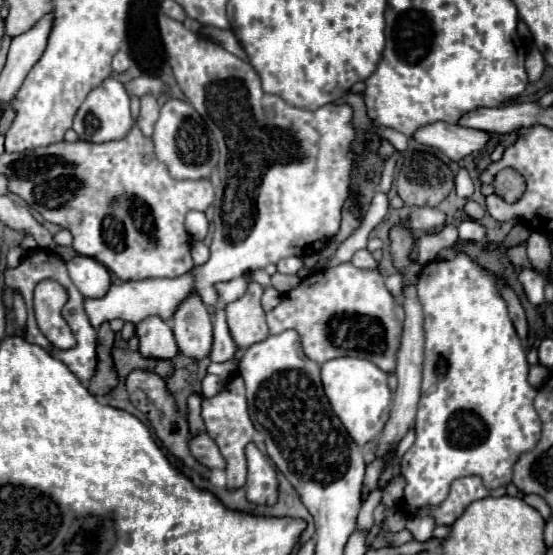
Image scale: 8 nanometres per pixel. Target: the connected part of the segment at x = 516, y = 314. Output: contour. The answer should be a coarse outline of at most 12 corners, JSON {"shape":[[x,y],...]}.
{"shape":[[511,287],[503,289],[517,335],[527,339],[529,323],[525,309]]}

